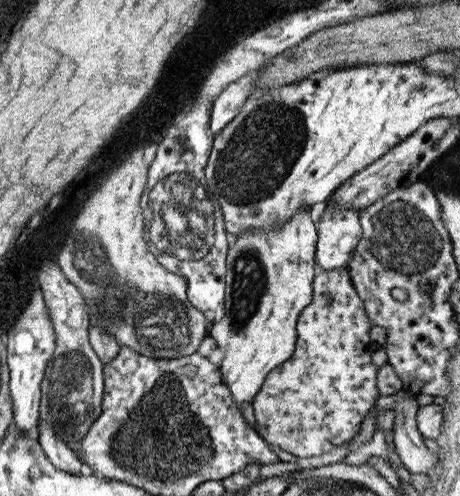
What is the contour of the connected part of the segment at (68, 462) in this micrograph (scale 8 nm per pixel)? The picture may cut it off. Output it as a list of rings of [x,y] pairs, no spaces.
[[[40,419],[37,430],[39,430],[37,441],[43,448],[47,459],[55,467],[70,474],[82,473],[83,462],[76,456],[75,450],[59,437],[59,434],[52,425]]]

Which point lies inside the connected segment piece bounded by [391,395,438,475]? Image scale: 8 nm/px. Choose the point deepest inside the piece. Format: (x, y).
(414, 454)

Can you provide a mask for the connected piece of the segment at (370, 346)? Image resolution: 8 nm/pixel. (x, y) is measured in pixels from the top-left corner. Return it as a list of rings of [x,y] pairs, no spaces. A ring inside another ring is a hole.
[[[317,266],[313,288],[313,302],[302,310],[297,321],[294,354],[267,374],[251,404],[260,426],[260,436],[267,443],[304,458],[329,453],[334,447],[344,447],[358,434],[360,425],[380,397],[376,388],[379,367],[370,362],[370,357],[383,348],[370,339],[373,324],[366,317],[362,297],[358,295],[346,266],[336,267],[336,270],[322,270]]]

